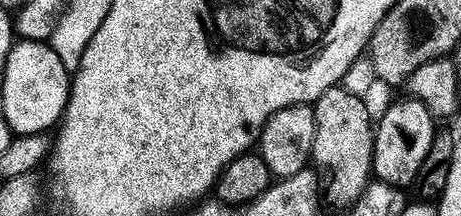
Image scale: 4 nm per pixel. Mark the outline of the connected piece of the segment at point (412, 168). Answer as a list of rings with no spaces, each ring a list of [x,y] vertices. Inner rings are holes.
[[[398,99],[382,116],[377,116],[374,127],[374,162],[372,175],[386,183],[387,188],[409,188],[420,172],[424,157],[432,146],[436,132],[436,120],[419,99]]]

